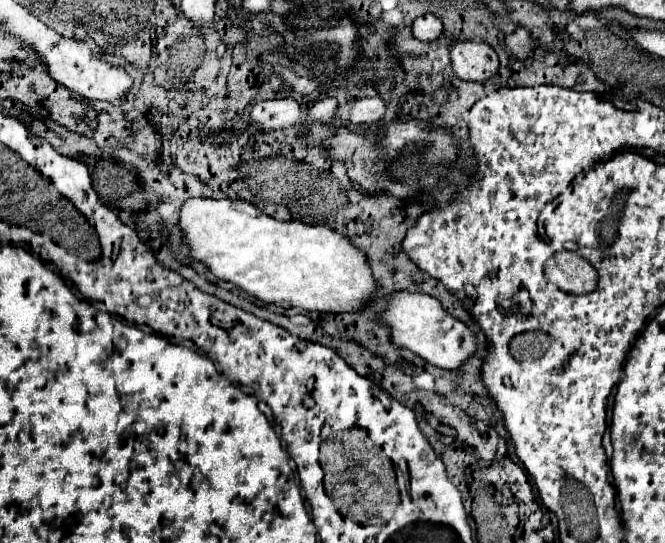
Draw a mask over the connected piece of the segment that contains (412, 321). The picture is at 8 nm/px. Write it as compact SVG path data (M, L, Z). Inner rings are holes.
M398 292L388 300L386 310L380 314L380 320L390 324L392 334L390 340L396 346L408 348L414 354L418 354L420 358L424 358L426 362L438 366L438 368L446 368L446 370L456 370L462 364L466 364L466 360L470 356L476 354L478 350L478 338L476 334L458 318L454 318L450 312L446 312L440 304L438 298L430 296L430 294L422 294L422 292Z

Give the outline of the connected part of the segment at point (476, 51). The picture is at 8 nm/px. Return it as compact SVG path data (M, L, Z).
M458 42L450 56L454 74L462 80L484 82L498 72L498 56L486 42Z

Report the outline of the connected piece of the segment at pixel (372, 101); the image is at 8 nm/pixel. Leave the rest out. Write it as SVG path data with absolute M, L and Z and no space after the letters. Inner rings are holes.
M360 98L354 100L350 108L350 122L352 124L374 124L384 118L386 112L386 102L382 98Z

